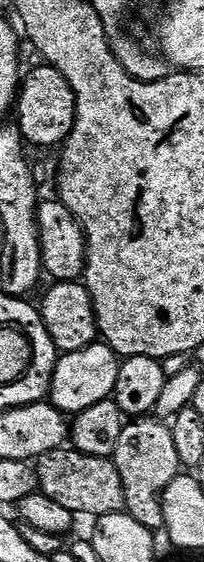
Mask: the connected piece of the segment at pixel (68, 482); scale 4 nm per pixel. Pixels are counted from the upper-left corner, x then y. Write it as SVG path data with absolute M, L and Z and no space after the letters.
M72 448L49 450L35 460L37 489L51 496L55 504L63 504L74 516L81 514L120 514L125 510L123 484L112 458L87 456Z

